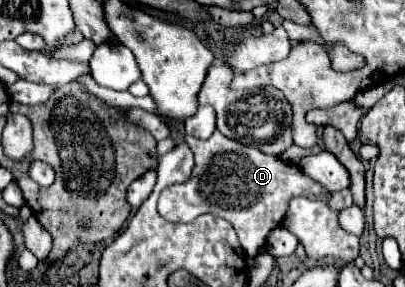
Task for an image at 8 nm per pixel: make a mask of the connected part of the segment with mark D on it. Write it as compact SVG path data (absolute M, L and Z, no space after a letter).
M217 130L201 148L197 146L193 154L195 168L191 180L163 190L159 198L159 214L169 222L191 222L199 214L211 212L235 228L241 248L251 258L263 250L267 234L281 224L291 198L305 196L329 202L329 192L323 190L319 182L307 178L297 166L283 162L277 156L267 156L253 146L229 140Z

